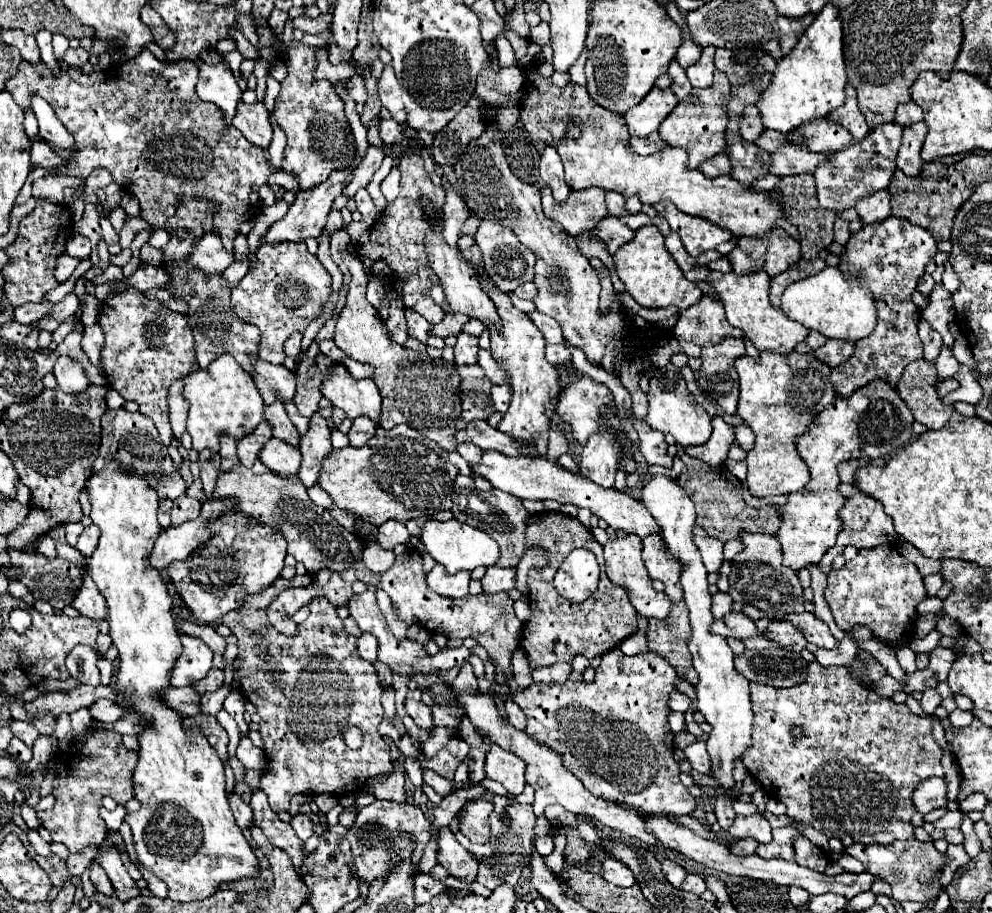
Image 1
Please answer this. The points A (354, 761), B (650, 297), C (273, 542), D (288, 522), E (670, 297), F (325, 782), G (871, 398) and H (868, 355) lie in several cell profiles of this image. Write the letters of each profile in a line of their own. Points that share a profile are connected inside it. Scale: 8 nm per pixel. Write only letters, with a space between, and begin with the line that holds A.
A F
B E
C
D
G
H

